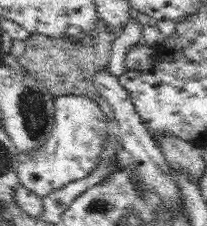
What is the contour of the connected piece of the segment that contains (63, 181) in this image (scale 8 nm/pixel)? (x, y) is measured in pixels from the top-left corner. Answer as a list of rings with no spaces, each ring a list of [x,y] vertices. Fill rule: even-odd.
[[[66,95],[55,97],[55,118],[48,140],[28,158],[19,157],[19,184],[34,192],[41,199],[54,190],[64,188],[72,180],[86,178],[98,164],[102,148],[108,138],[105,114],[98,103],[87,96]]]

